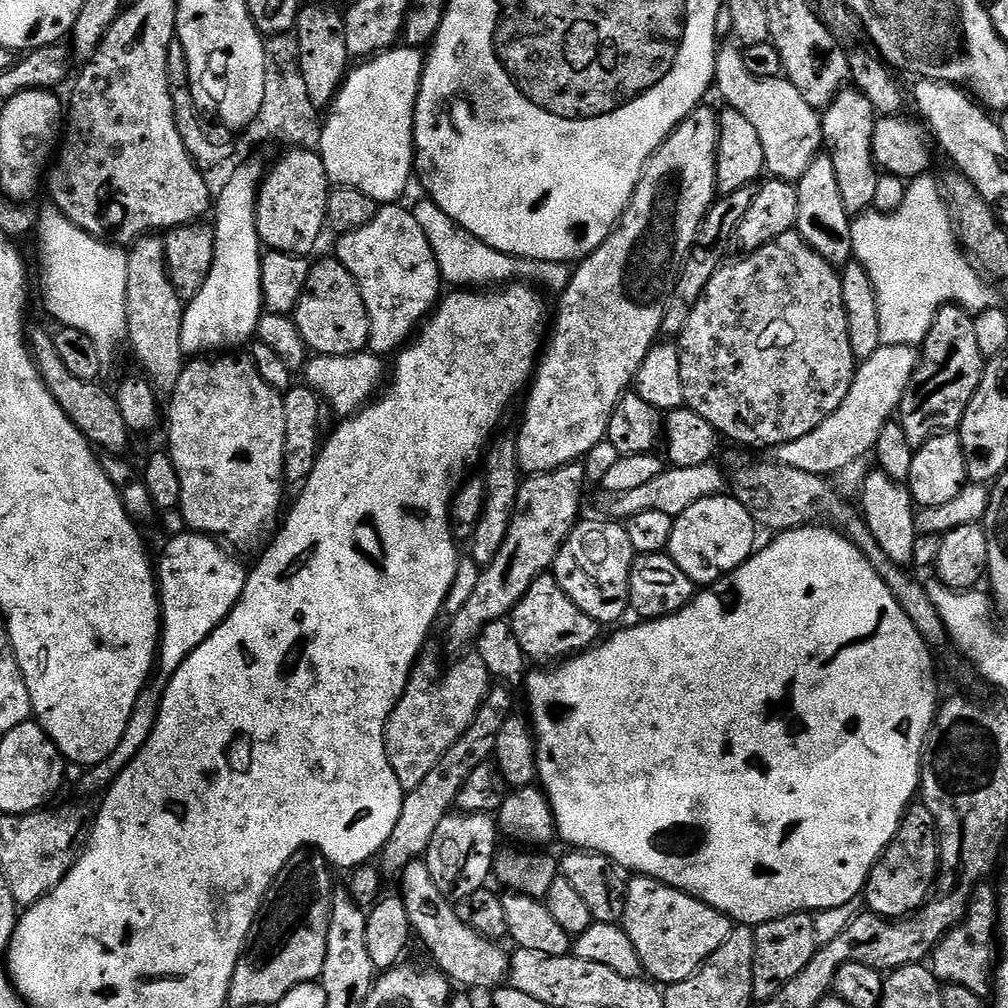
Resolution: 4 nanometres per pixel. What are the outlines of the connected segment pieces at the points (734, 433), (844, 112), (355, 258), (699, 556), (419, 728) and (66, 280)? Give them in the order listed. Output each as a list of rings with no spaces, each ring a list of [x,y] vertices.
[[[793,230],[774,238],[774,242],[766,242],[758,250],[741,255],[736,261],[725,263],[710,278],[706,290],[702,290],[702,298],[694,306],[682,334],[678,338],[680,361],[682,362],[682,394],[684,403],[694,414],[702,414],[710,426],[720,433],[725,441],[733,440],[736,444],[745,444],[748,448],[769,448],[775,450],[781,444],[789,444],[798,438],[806,438],[810,430],[818,430],[838,406],[842,406],[846,394],[850,394],[850,382],[854,382],[854,374],[858,361],[854,358],[854,350],[850,350],[850,330],[846,322],[846,306],[842,302],[842,282],[840,272],[833,264],[815,252],[800,233]]]
[[[845,87],[844,91],[833,98],[832,103],[822,112],[824,125],[823,147],[826,155],[834,162],[834,175],[838,178],[838,191],[842,194],[842,202],[846,205],[849,216],[855,218],[861,212],[873,207],[874,194],[877,192],[878,171],[872,153],[874,142],[874,126],[878,114],[874,106],[855,87]]]
[[[397,202],[383,205],[376,217],[366,226],[353,232],[343,233],[336,244],[335,259],[350,270],[354,282],[358,282],[358,290],[362,294],[362,302],[366,302],[366,314],[370,322],[367,351],[381,358],[391,357],[411,341],[418,325],[431,313],[442,299],[442,281],[436,259],[432,257],[430,246],[426,242],[426,233],[418,226],[418,218],[411,207],[403,208]]]
[[[707,496],[702,498],[702,502],[694,502],[690,510],[675,517],[667,555],[672,557],[678,570],[682,570],[682,574],[686,574],[686,578],[690,578],[696,585],[712,586],[748,561],[757,547],[756,532],[756,520],[735,496]]]
[[[475,654],[464,656],[456,660],[440,676],[440,668],[434,661],[425,659],[412,667],[412,674],[408,677],[408,685],[402,694],[402,698],[394,706],[390,714],[388,724],[384,728],[384,745],[386,754],[390,758],[390,766],[394,774],[398,774],[398,782],[404,788],[405,793],[412,792],[414,786],[422,786],[422,778],[438,766],[438,758],[466,734],[470,722],[474,722],[474,714],[482,706],[482,702],[488,697],[490,687],[490,675],[482,658]]]
[[[48,202],[45,203],[44,209],[39,210],[35,217],[34,237],[40,246],[40,284],[44,287],[44,308],[57,320],[57,325],[73,328],[74,330],[82,330],[82,334],[86,334],[86,338],[94,341],[94,346],[98,346],[98,354],[108,362],[111,356],[120,348],[120,343],[124,344],[127,337],[127,314],[126,314],[126,282],[127,282],[127,266],[128,254],[123,247],[117,246],[107,240],[100,240],[96,236],[86,234],[86,230],[82,230],[78,226],[74,226],[74,222],[70,222],[70,218],[66,218],[66,214],[62,214],[62,210],[58,210],[56,205]]]

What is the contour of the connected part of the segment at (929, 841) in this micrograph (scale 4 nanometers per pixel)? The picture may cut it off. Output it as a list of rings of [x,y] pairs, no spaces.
[[[913,802],[904,812],[898,834],[894,834],[890,846],[870,870],[864,883],[863,903],[867,911],[883,920],[905,919],[928,903],[940,873],[940,832],[934,814],[922,802]]]

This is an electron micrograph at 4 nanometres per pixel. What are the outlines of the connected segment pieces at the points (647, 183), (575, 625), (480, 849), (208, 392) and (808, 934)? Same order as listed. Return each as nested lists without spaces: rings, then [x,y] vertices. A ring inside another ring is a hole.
[[[707,106],[695,108],[648,160],[622,218],[606,242],[602,242],[594,254],[575,265],[566,290],[559,293],[556,325],[553,328],[551,325],[546,347],[526,392],[528,405],[524,408],[524,421],[520,424],[520,433],[514,436],[521,473],[549,472],[583,461],[588,452],[607,437],[610,418],[618,402],[633,387],[638,366],[642,366],[646,354],[661,335],[666,302],[670,302],[684,260],[717,199],[719,129],[717,109]]]
[[[551,574],[539,576],[530,586],[530,590],[526,590],[518,606],[514,606],[510,625],[527,659],[532,662],[537,660],[537,665],[540,666],[577,656],[578,653],[593,647],[602,636],[600,623],[582,614],[582,610],[578,610],[578,606],[570,602],[562,586],[558,586],[555,576]]]
[[[450,814],[434,830],[434,839],[426,853],[426,863],[434,886],[442,890],[447,900],[453,902],[474,894],[489,883],[494,872],[494,861],[498,851],[497,821],[492,816],[466,816]]]
[[[240,354],[192,358],[183,365],[177,385],[170,393],[172,401],[166,404],[166,451],[174,462],[174,470],[178,470],[178,482],[182,482],[178,515],[189,524],[187,527],[193,533],[224,542],[229,540],[233,549],[259,549],[265,543],[264,535],[277,527],[282,516],[280,503],[284,500],[286,489],[284,447],[288,433],[288,409],[285,397],[273,390],[262,374],[252,367],[251,355],[236,355]],[[244,376],[248,376],[248,384],[240,384]]]
[[[795,912],[770,922],[762,922],[754,928],[754,966],[752,967],[752,999],[763,1002],[774,998],[790,978],[802,974],[806,962],[814,958],[818,945],[814,919],[809,913]]]

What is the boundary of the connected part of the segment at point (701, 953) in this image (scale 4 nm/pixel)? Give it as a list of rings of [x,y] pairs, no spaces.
[[[636,874],[631,879],[624,889],[622,927],[630,942],[634,942],[634,950],[638,950],[645,973],[660,986],[690,978],[730,938],[733,921],[706,902],[652,876]]]

